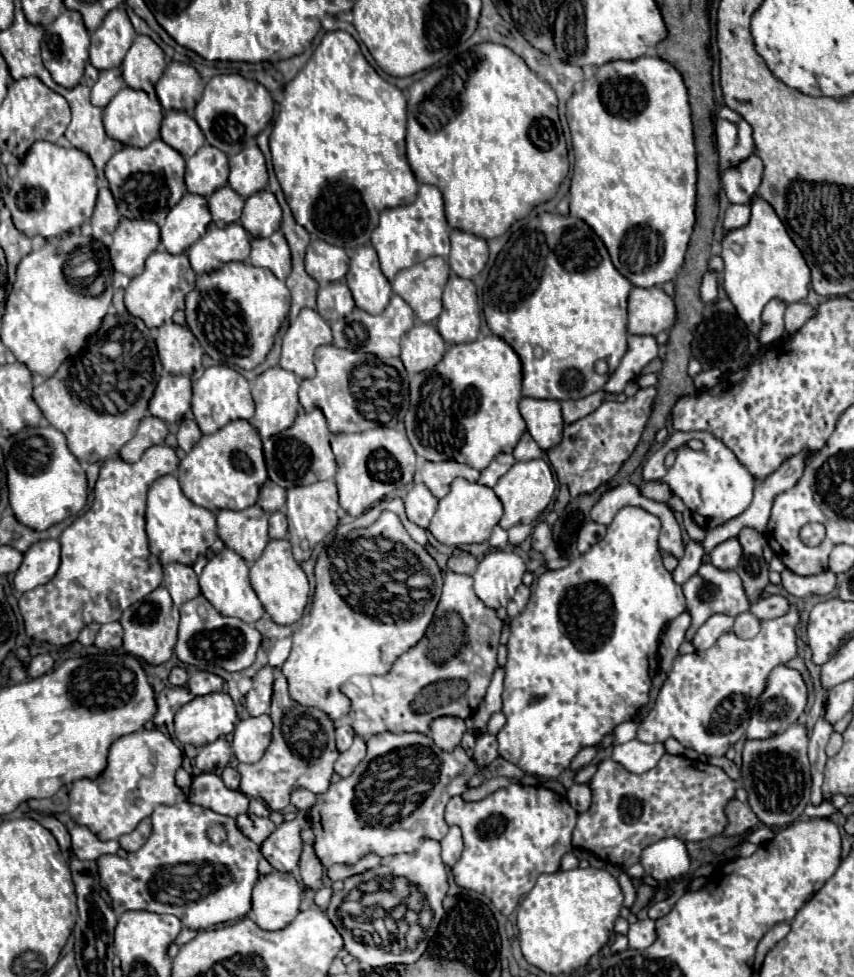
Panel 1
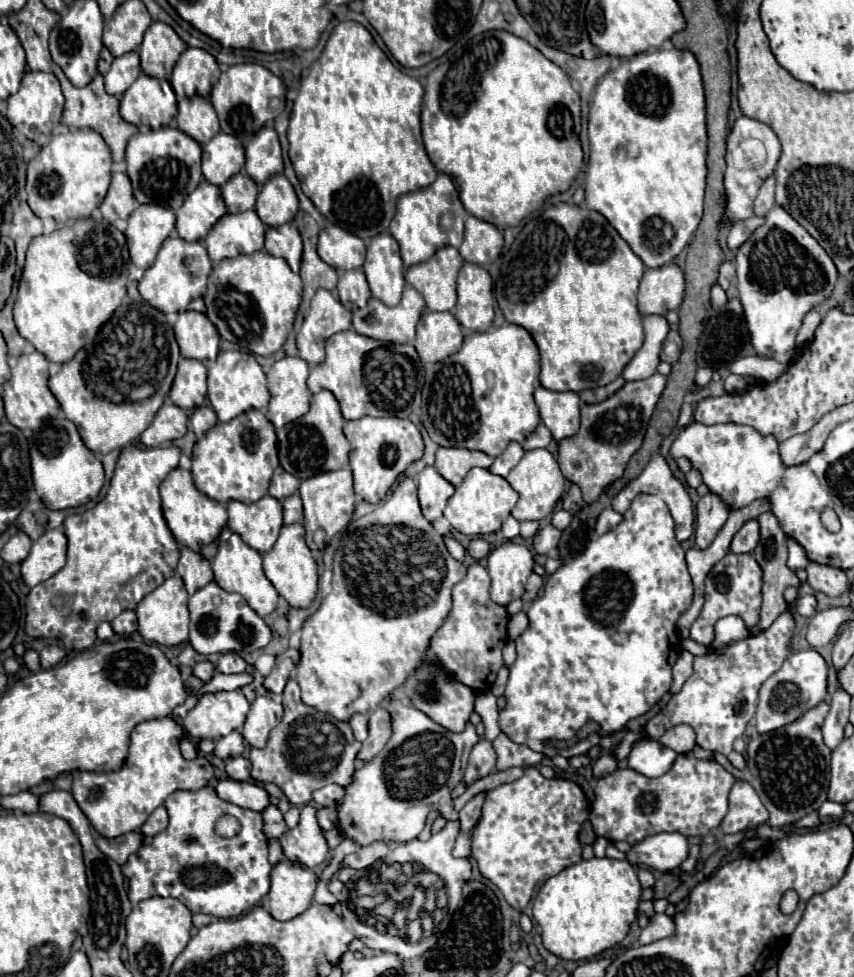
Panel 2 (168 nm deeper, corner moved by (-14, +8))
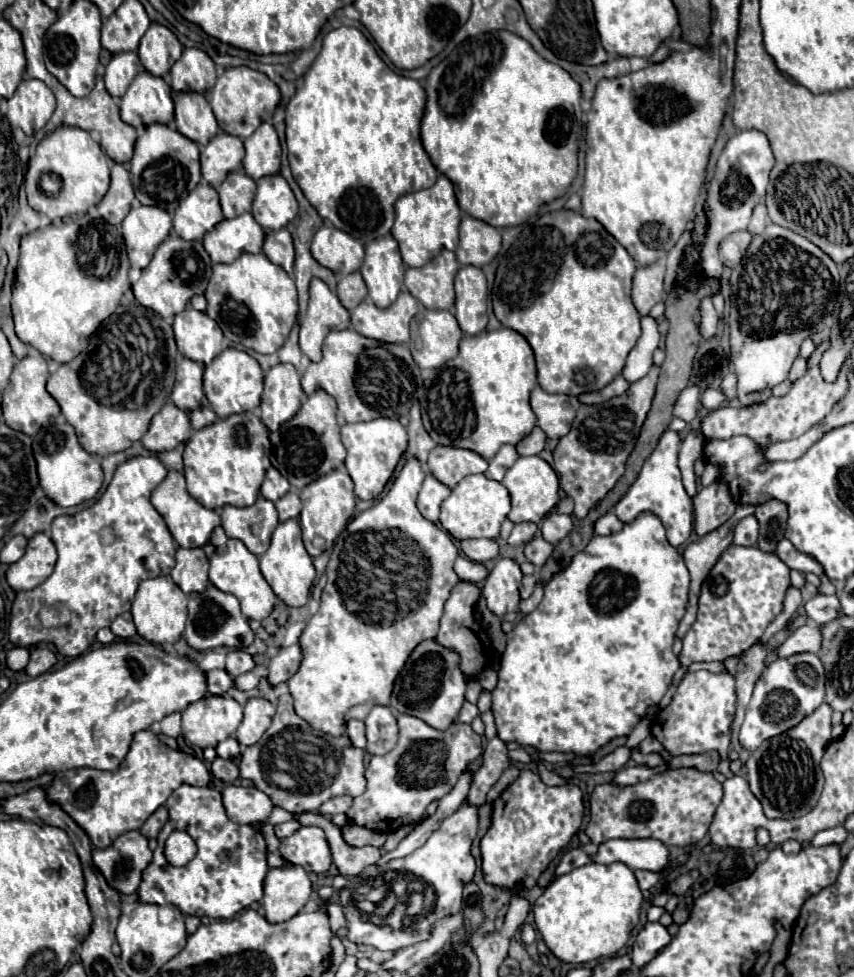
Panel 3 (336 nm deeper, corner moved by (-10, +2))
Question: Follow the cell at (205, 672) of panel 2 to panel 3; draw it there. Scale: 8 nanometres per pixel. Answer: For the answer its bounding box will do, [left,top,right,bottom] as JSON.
[207,670,235,696]

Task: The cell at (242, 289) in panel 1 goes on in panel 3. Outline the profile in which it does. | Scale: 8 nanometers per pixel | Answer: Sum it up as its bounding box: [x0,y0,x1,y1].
[205,252,297,354]

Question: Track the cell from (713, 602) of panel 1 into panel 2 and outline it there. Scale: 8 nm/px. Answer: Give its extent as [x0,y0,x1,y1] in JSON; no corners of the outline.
[691,554,761,646]

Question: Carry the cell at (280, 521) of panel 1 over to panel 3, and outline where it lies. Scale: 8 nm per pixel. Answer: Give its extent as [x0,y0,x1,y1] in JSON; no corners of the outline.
[275,492,301,522]

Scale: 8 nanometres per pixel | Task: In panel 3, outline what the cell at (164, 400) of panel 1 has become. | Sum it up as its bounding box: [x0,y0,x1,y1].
[171,358,203,412]

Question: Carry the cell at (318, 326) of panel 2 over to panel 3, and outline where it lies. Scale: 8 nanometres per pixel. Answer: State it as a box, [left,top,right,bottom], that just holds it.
[299,278,349,362]

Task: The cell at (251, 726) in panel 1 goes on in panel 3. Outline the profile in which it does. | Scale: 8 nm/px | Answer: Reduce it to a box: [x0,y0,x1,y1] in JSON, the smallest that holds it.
[235,698,275,746]

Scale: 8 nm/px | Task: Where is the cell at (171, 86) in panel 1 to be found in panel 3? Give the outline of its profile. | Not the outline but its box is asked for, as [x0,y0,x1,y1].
[171,48,215,92]

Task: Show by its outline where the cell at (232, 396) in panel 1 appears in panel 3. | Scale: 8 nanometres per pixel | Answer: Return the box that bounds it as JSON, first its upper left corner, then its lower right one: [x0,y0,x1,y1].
[203,348,263,418]

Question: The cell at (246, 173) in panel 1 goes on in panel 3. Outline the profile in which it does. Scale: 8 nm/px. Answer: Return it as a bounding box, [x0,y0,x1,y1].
[243,122,281,180]

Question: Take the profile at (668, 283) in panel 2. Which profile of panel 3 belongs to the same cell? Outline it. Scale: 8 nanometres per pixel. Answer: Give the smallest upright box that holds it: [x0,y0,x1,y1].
[633,262,665,316]

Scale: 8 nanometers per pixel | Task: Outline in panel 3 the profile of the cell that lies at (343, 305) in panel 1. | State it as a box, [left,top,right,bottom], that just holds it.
[337,272,367,312]

